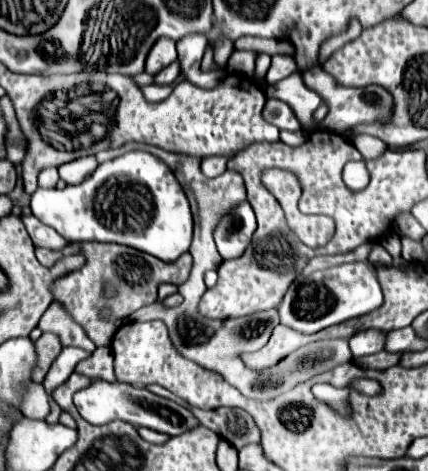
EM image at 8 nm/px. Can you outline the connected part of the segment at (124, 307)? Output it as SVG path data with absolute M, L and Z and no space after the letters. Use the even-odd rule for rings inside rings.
M85 241L85 243L67 243L63 249L43 249L37 247L37 259L41 263L55 263L59 257L63 255L73 255L73 253L83 253L87 257L87 263L77 269L67 273L65 277L55 279L49 287L53 293L53 301L61 303L65 307L65 311L73 317L73 321L77 321L85 333L89 335L89 339L93 343L97 343L97 347L101 345L109 345L113 339L113 333L117 331L115 321L117 319L127 319L131 313L135 313L137 309L151 305L157 301L157 287L161 283L173 283L173 285L181 285L183 281L187 281L189 271L191 271L191 255L183 253L177 261L173 263L165 263L149 253L141 253L133 247L127 245L115 245L115 243L95 243L95 241ZM105 281L113 281L117 285L119 295L113 299L103 299L101 297L101 287ZM109 309L111 317L103 319L101 311Z

